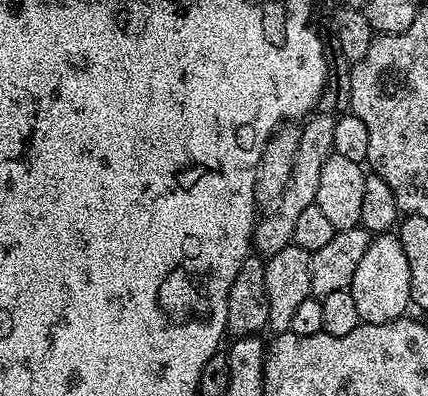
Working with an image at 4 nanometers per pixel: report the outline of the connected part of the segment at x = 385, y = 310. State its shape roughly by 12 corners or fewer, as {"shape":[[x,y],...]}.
{"shape":[[397,235],[371,239],[348,290],[364,324],[411,307]]}

